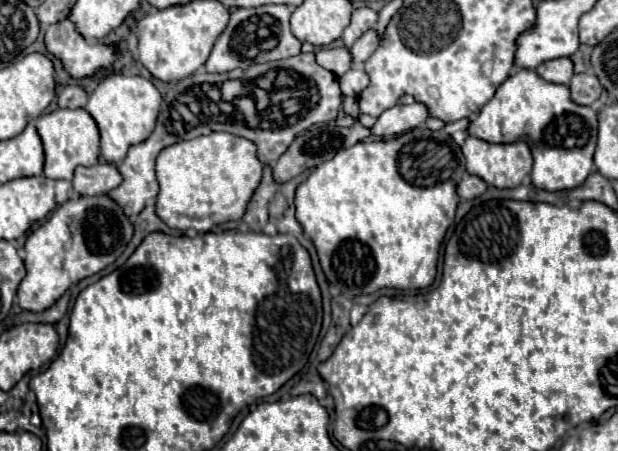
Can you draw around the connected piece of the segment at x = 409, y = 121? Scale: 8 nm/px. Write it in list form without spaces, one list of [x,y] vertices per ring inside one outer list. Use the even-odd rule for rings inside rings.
[[[421,103],[395,105],[377,117],[375,125],[371,127],[371,135],[377,135],[377,137],[401,135],[405,131],[411,131],[411,129],[423,125],[427,117],[429,117],[429,113],[427,113],[425,105],[421,105]]]

